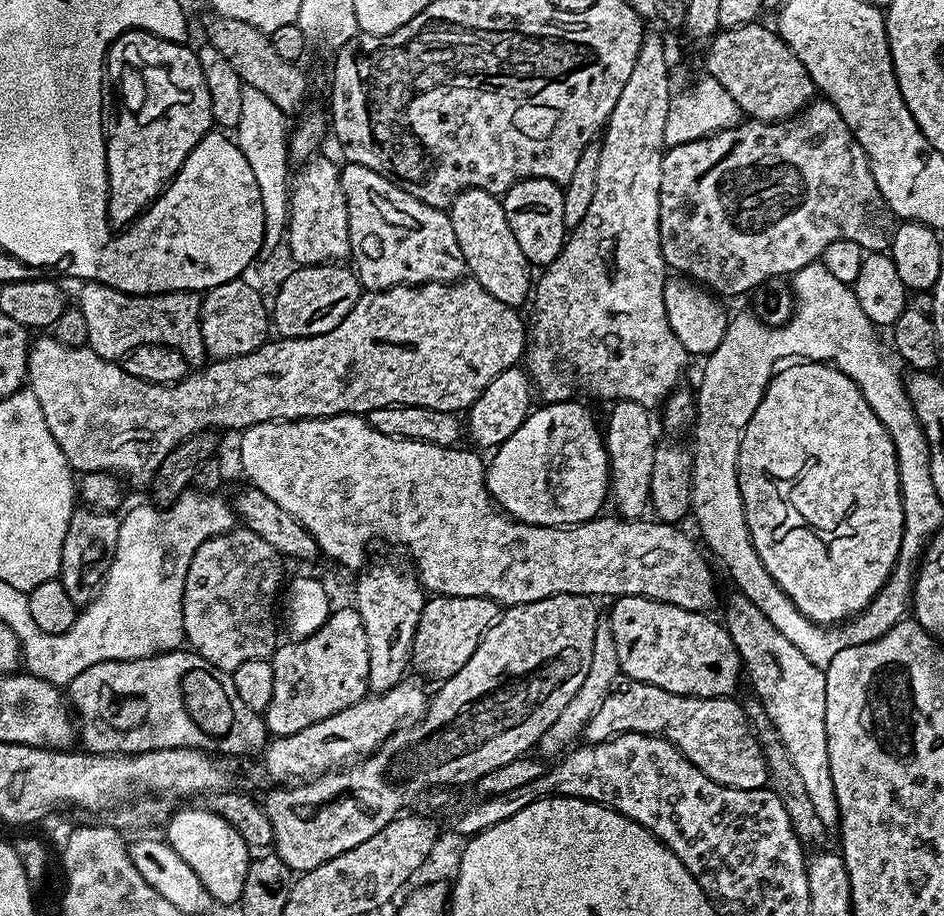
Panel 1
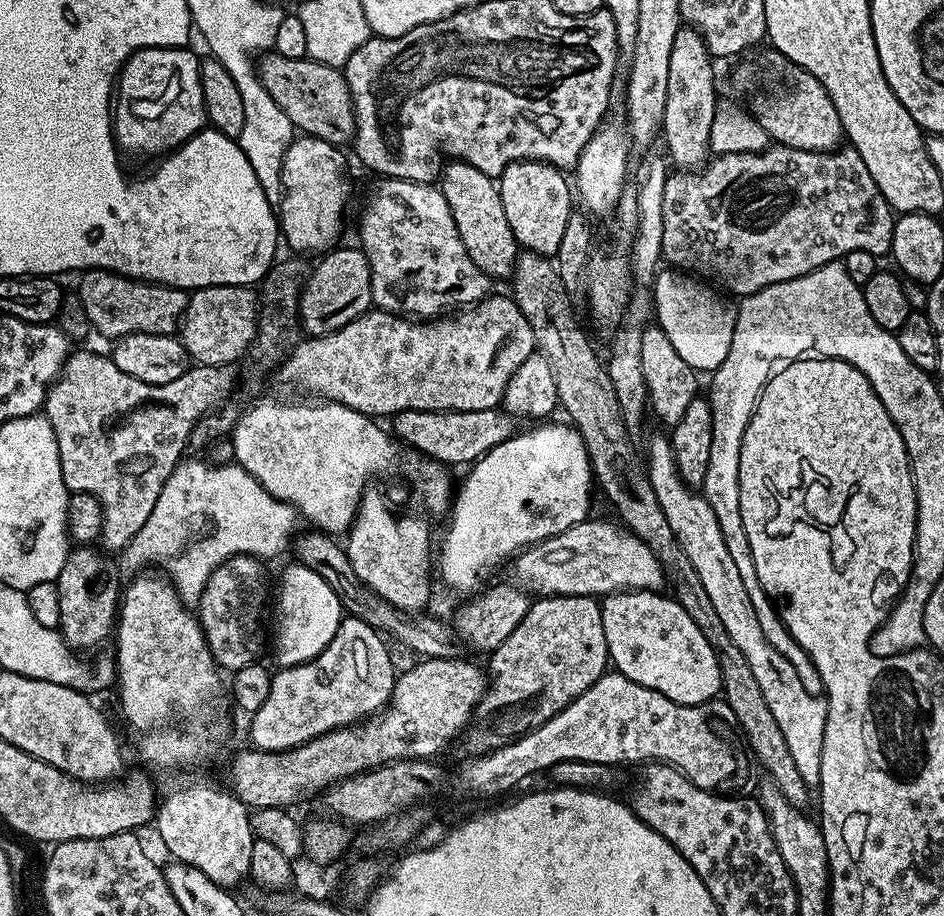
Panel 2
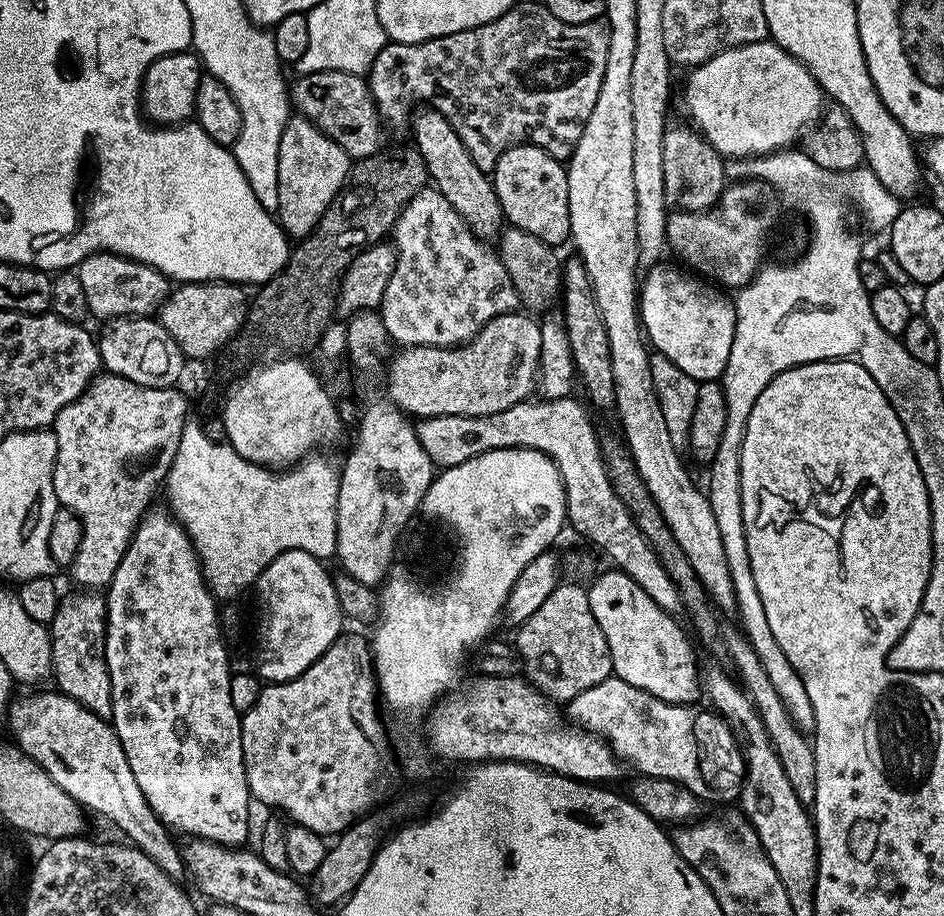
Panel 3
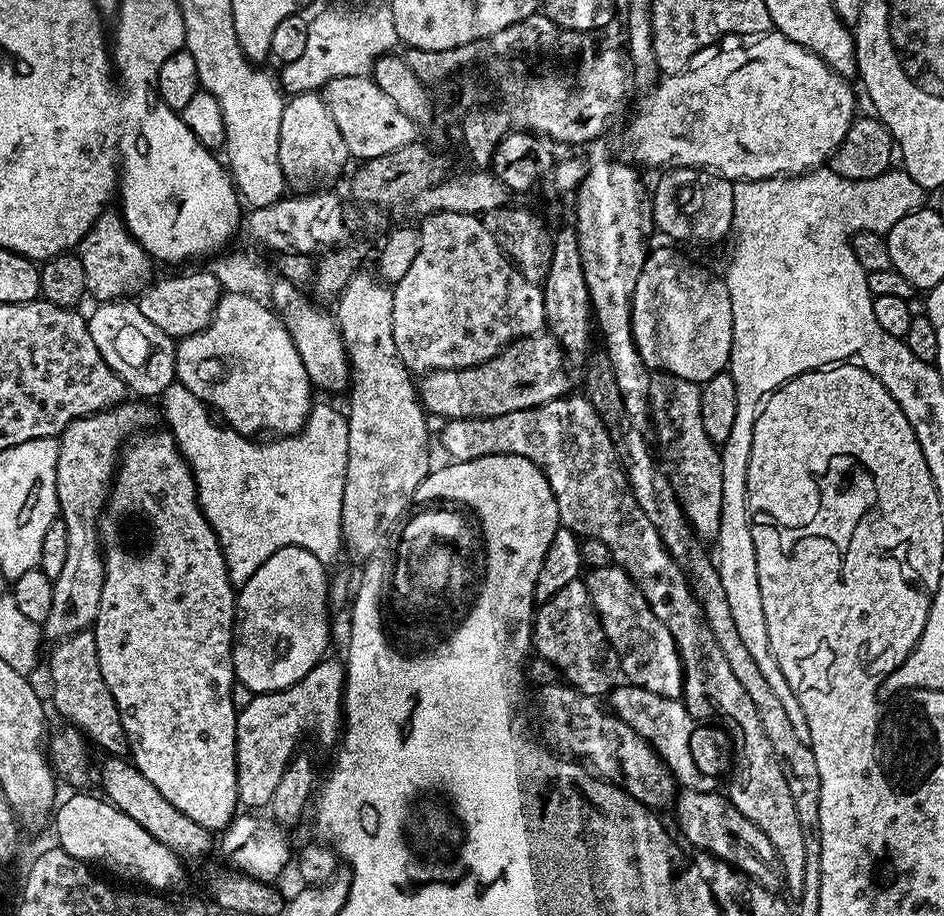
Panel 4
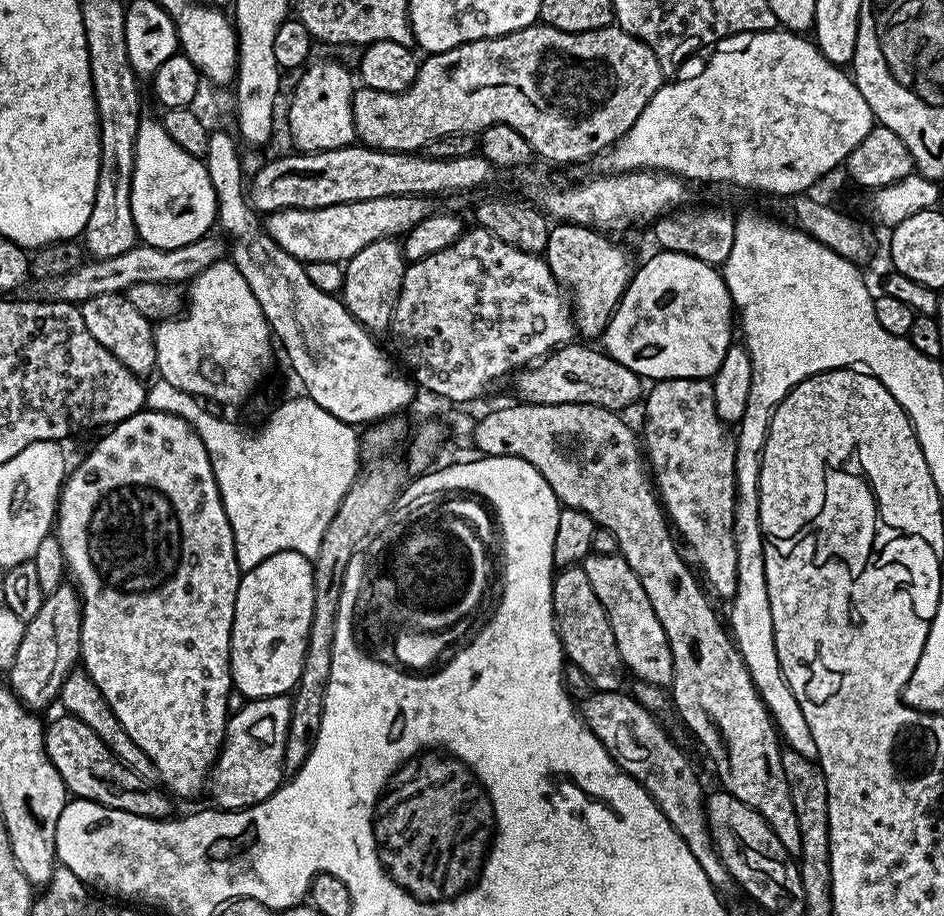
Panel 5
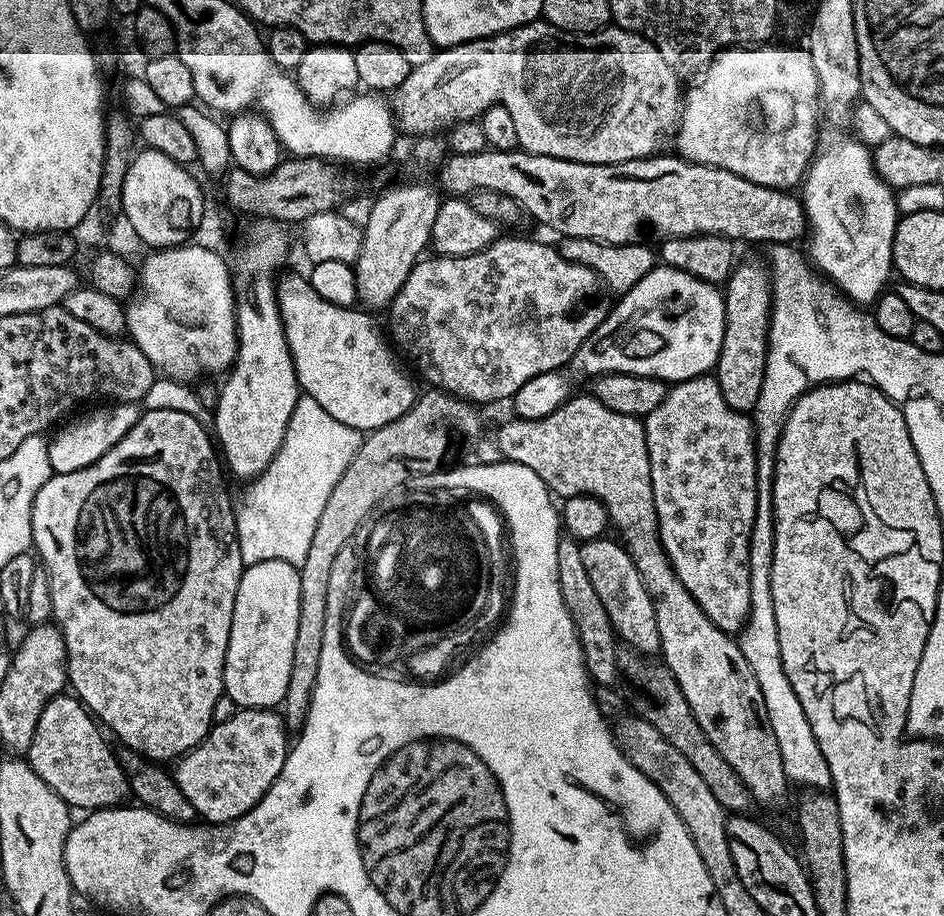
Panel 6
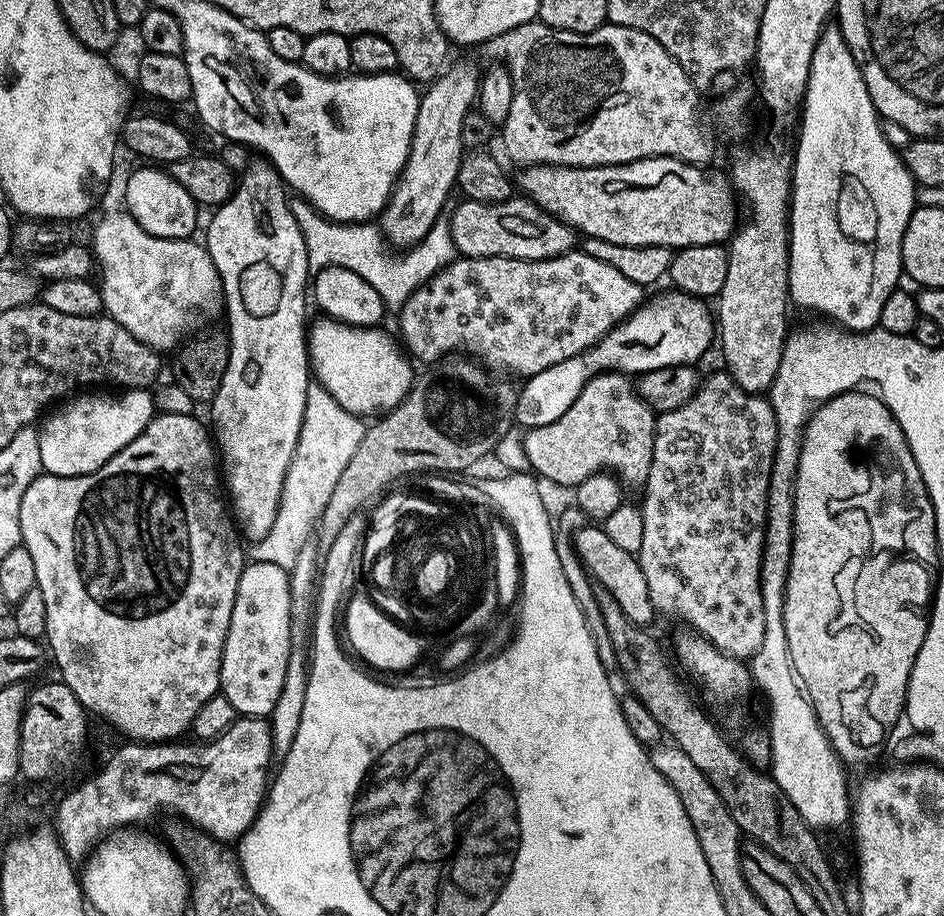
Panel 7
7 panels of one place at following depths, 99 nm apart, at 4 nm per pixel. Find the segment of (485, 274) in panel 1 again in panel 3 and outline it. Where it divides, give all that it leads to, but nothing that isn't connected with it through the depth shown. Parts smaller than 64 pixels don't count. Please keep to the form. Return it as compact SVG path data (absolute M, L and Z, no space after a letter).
M421 107L411 117L411 128L411 143L422 154L428 167L429 181L436 191L442 194L442 198L446 198L446 202L450 202L450 206L454 206L454 210L458 210L466 226L479 240L495 241L505 227L506 221L489 173L480 169L474 158L470 158L470 150L466 150L454 126L437 108Z

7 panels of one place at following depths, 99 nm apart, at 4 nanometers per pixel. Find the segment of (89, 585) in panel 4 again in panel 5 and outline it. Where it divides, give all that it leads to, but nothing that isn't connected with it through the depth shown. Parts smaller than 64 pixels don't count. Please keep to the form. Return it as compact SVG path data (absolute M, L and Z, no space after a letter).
M65 582L54 594L45 596L42 610L26 621L18 654L14 654L14 662L6 672L7 683L25 708L40 710L36 708L44 708L59 697L62 682L66 682L80 659L81 630L80 593Z

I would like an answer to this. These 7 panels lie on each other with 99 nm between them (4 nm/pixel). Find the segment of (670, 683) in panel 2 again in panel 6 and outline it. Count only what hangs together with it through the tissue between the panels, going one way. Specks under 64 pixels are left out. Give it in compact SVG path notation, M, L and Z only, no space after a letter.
M608 539L585 540L580 544L586 575L590 578L590 583L594 585L594 591L598 593L602 606L606 606L606 614L610 618L617 637L627 647L636 648L642 653L659 653L660 635L658 634L658 618L654 618L653 596L646 590L628 549L623 543Z

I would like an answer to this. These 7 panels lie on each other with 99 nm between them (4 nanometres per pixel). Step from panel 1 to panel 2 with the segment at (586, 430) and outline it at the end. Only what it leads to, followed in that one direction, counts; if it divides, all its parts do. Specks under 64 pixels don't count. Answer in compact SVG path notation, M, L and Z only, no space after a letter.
M544 422L539 426L532 426L529 432L521 431L519 434L514 434L509 440L504 440L498 446L494 446L475 461L467 469L468 477L464 480L464 485L457 487L454 492L454 499L450 505L450 515L447 517L448 529L444 532L444 537L440 540L440 548L438 544L438 562L440 558L440 576L453 588L456 592L468 592L464 594L472 594L481 587L480 576L484 576L487 572L492 572L499 566L503 560L511 561L513 557L524 551L525 548L530 548L534 544L539 544L541 540L562 534L566 530L570 530L570 526L574 526L578 522L589 519L588 503L591 502L591 492L594 492L594 477L592 475L592 464L588 461L586 454L586 446L582 442L580 433L575 428L564 424L548 424L552 422Z

